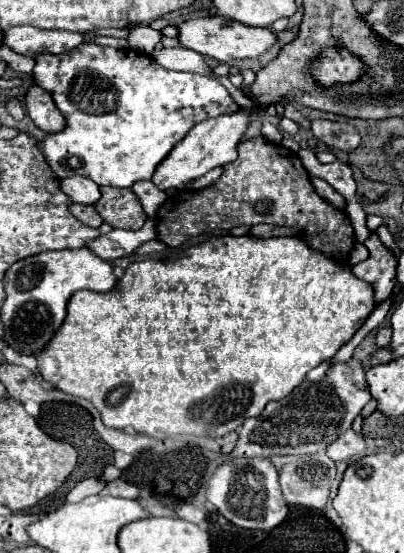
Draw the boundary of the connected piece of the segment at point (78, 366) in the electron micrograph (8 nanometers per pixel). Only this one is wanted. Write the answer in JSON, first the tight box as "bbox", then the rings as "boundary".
{"bbox":[39,234,375,438],"boundary":[[[221,234],[205,240],[203,244],[191,246],[179,254],[161,260],[141,260],[129,264],[125,274],[117,280],[115,288],[99,294],[91,290],[79,290],[71,296],[67,304],[67,318],[51,340],[51,346],[45,348],[39,356],[39,372],[51,382],[55,388],[81,396],[101,412],[101,418],[111,428],[127,428],[133,426],[139,434],[147,434],[153,438],[167,438],[177,434],[197,434],[197,436],[225,436],[243,424],[249,416],[259,416],[267,402],[285,398],[291,390],[295,390],[307,376],[309,370],[319,366],[323,360],[329,360],[337,354],[337,350],[347,344],[355,332],[363,326],[363,322],[375,310],[375,292],[371,284],[353,276],[351,264],[337,262],[327,258],[323,252],[311,248],[303,238],[253,238]]]}

